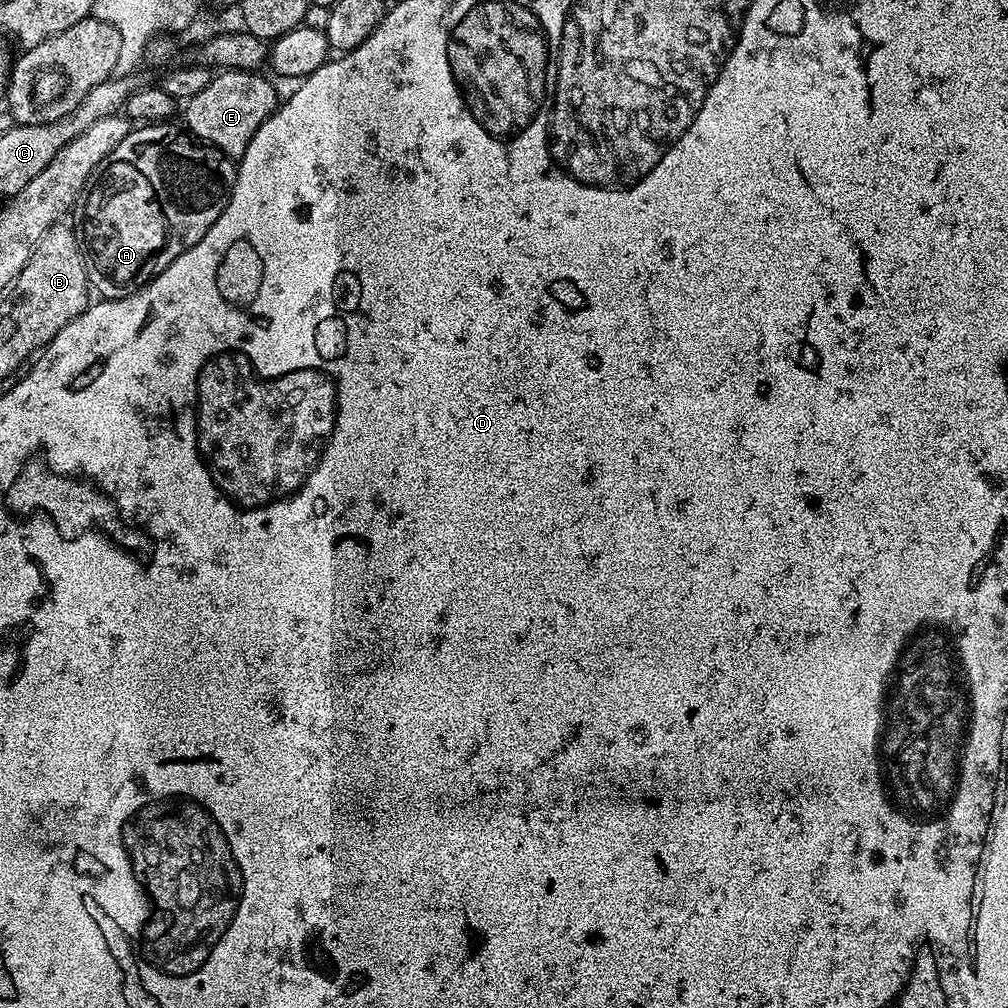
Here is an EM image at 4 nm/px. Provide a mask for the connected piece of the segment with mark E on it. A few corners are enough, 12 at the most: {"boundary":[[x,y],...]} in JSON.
{"boundary":[[256,70],[217,71],[183,105],[197,140],[243,156],[278,107]]}

